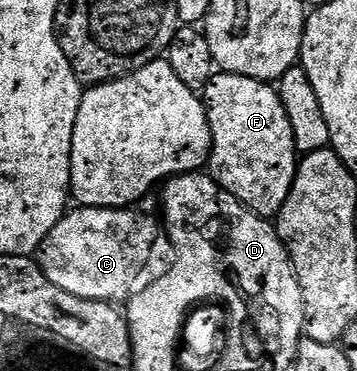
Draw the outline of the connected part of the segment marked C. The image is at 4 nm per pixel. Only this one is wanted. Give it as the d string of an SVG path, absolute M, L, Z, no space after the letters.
M79 206L64 214L39 245L38 264L57 288L65 288L65 292L73 292L73 296L112 304L126 303L138 286L151 285L150 266L170 267L175 257L166 229L160 219L155 218L142 214L139 208Z

